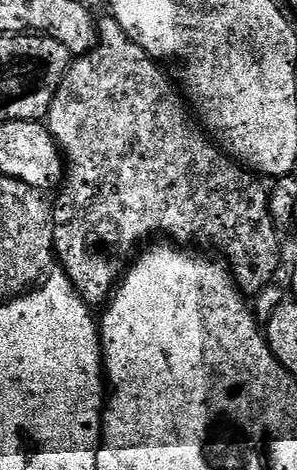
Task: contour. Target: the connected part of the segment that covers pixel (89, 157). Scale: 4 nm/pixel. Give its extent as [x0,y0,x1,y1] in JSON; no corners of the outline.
[44,16,280,308]

